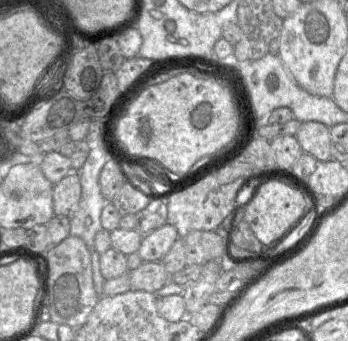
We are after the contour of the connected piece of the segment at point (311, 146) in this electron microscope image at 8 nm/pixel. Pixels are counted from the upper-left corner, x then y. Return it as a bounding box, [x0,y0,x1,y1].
[295,121,332,162]

